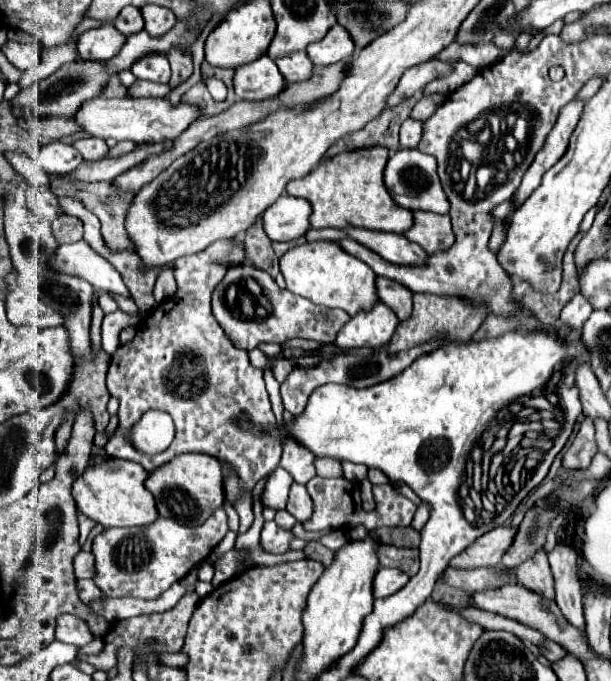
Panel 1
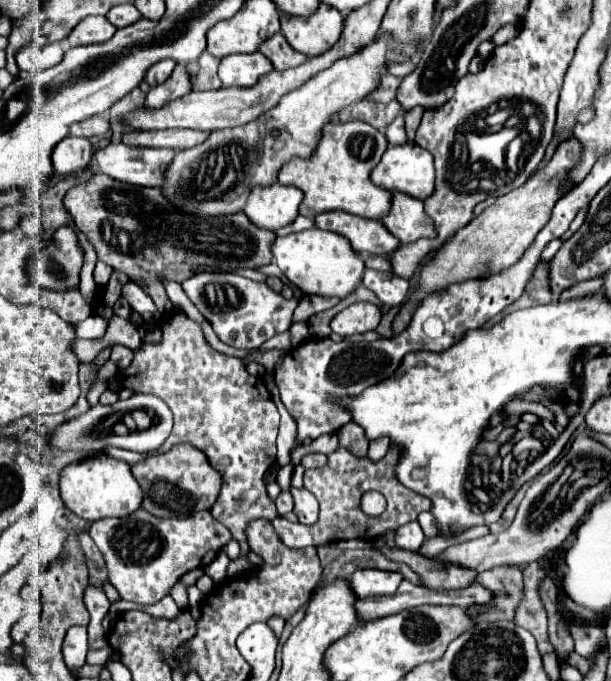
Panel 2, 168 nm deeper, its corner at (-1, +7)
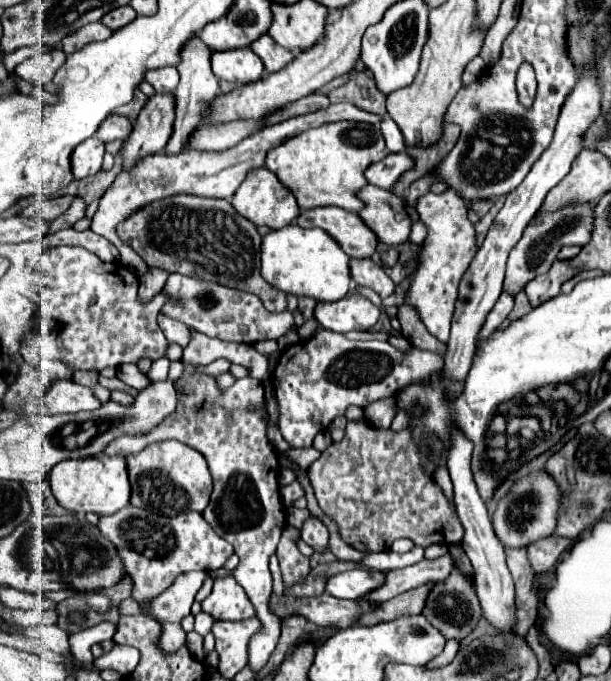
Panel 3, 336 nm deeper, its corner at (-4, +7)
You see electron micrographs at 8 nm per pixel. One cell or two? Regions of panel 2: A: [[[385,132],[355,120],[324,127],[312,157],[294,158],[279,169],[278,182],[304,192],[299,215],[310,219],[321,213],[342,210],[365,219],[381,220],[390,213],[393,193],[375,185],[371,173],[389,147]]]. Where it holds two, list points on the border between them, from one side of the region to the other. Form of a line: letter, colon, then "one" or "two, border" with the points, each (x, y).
A: one

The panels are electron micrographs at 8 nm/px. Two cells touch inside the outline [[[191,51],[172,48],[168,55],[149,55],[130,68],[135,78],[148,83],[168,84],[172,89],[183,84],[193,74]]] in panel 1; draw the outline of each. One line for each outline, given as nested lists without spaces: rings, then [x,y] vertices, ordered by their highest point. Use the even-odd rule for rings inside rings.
[[[172,48],[172,51],[169,51],[168,55],[166,55],[172,70],[171,78],[168,83],[169,87],[172,89],[183,84],[183,82],[193,74],[194,65],[191,55],[191,51],[182,52],[182,50],[176,48]]]
[[[166,55],[145,56],[145,59],[138,60],[136,64],[133,64],[130,71],[137,80],[160,84],[168,84],[172,73]]]

